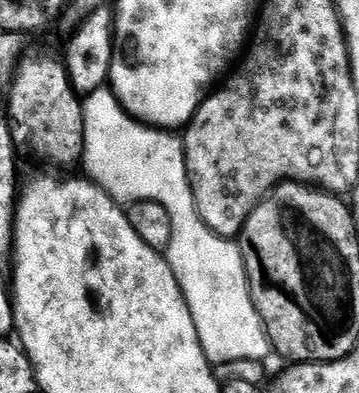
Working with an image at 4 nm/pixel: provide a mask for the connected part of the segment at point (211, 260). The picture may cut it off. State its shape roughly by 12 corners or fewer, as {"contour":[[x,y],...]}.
{"contour":[[107,86],[82,106],[82,171],[165,206],[165,255],[207,361],[266,361],[242,247],[201,218],[182,139]]}

